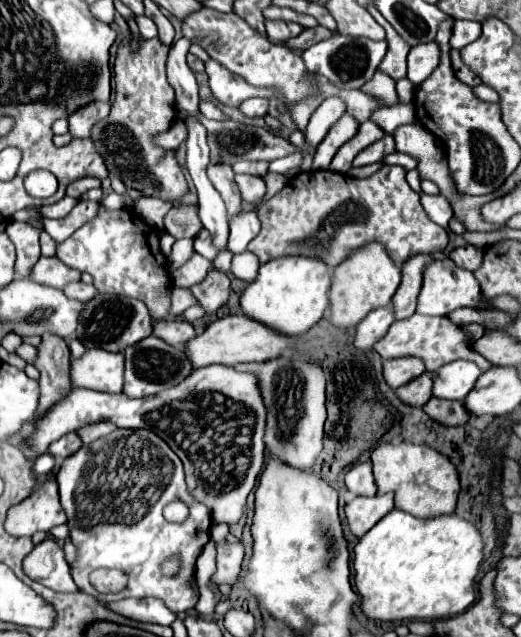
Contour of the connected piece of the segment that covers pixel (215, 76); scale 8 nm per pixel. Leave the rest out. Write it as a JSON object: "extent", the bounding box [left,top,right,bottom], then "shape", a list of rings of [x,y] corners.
{"extent":[206,60,274,108],"shape":[[[216,60],[206,62],[206,74],[210,74],[210,89],[214,99],[218,103],[230,106],[230,108],[238,108],[244,100],[248,100],[252,96],[270,98],[274,94],[272,90],[266,92],[262,88],[250,86],[240,76],[236,76],[232,72],[228,72],[226,68],[222,68]]]}

